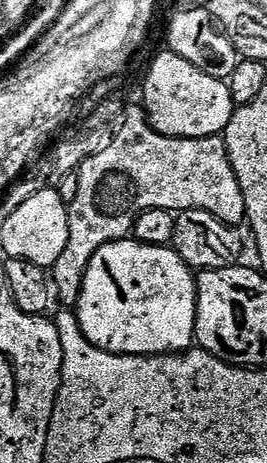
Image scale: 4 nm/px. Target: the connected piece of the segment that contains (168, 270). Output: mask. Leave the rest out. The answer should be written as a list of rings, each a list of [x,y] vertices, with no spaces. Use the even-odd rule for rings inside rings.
[[[128,238],[126,240],[115,240],[111,244],[101,246],[101,250],[95,252],[95,257],[89,262],[87,274],[83,279],[83,289],[77,301],[77,315],[79,317],[79,328],[87,335],[87,340],[99,348],[104,348],[107,352],[116,352],[122,356],[166,356],[188,351],[196,343],[195,319],[197,319],[198,306],[199,285],[196,273],[175,253],[174,247],[158,248],[148,244],[140,244],[138,240]]]

